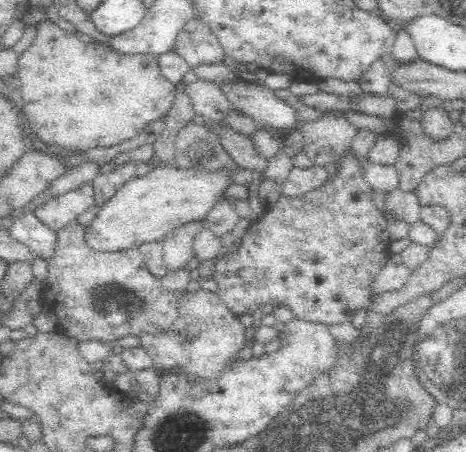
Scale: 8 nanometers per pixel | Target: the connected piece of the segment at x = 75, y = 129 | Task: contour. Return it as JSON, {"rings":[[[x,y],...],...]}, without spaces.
{"rings":[[[50,20],[38,23],[38,25],[35,25],[35,28],[35,40],[18,58],[17,74],[21,79],[20,89],[22,89],[21,95],[22,101],[24,102],[24,114],[26,114],[25,117],[28,119],[28,123],[30,123],[30,129],[32,129],[32,133],[34,133],[40,141],[43,141],[49,147],[58,145],[58,147],[70,149],[70,151],[88,151],[88,149],[96,149],[96,147],[111,147],[112,145],[118,145],[118,143],[124,143],[124,141],[129,141],[136,135],[142,133],[144,126],[152,124],[154,121],[164,120],[168,111],[172,108],[172,105],[174,105],[177,87],[162,75],[157,55],[151,53],[126,55],[98,41],[78,38],[76,34],[70,34],[66,30],[62,30]]]}

